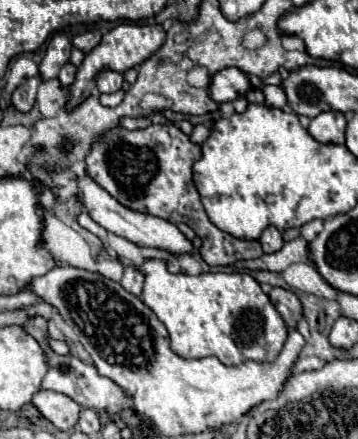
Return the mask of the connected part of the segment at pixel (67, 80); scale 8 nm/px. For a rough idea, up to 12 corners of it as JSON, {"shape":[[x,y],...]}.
{"shape":[[66,63],[58,81],[66,87],[76,77],[76,67]]}

